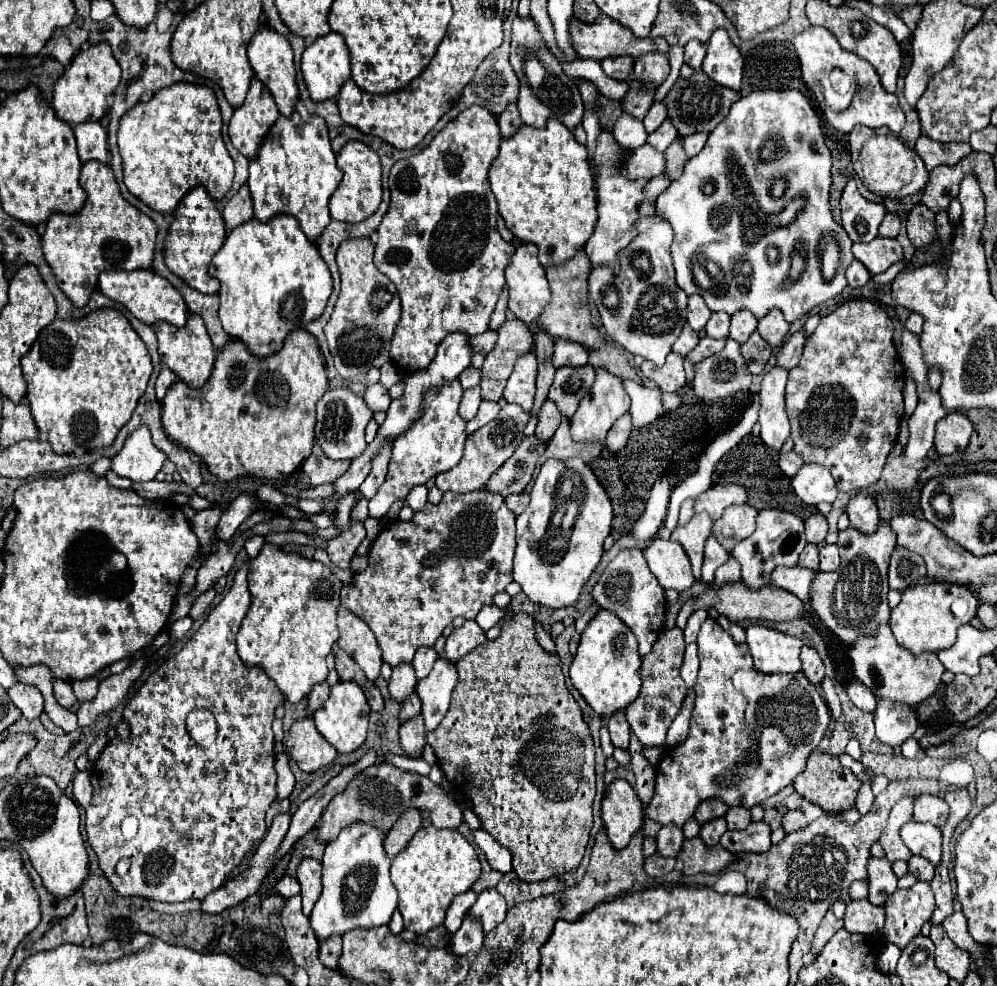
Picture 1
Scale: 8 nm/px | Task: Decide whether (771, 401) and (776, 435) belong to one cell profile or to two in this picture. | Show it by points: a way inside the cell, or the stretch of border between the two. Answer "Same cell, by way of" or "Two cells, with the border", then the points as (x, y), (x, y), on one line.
Same cell, by way of (778, 418)

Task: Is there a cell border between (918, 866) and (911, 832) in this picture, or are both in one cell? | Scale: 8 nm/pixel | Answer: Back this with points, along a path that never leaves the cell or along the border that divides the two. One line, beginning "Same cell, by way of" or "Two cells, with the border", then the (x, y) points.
Two cells, with the border (913, 855), (924, 857), (924, 859), (927, 859), (928, 861), (930, 861), (930, 863), (933, 863), (936, 866)

